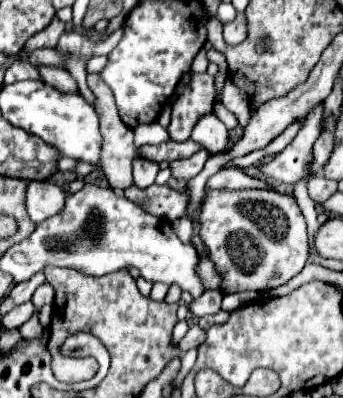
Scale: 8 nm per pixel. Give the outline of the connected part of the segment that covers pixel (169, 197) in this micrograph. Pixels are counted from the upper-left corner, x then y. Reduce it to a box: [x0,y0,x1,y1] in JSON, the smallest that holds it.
[124,185,186,221]

